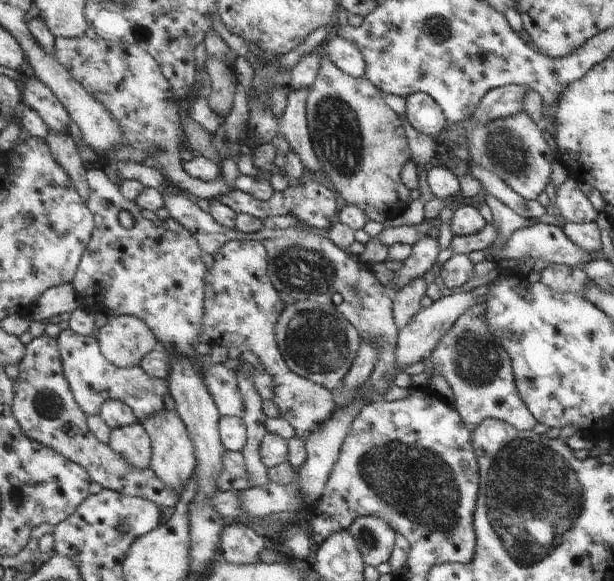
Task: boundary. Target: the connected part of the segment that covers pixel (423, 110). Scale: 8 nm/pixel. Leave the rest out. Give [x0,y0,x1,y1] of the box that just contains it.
[406,93,448,139]

